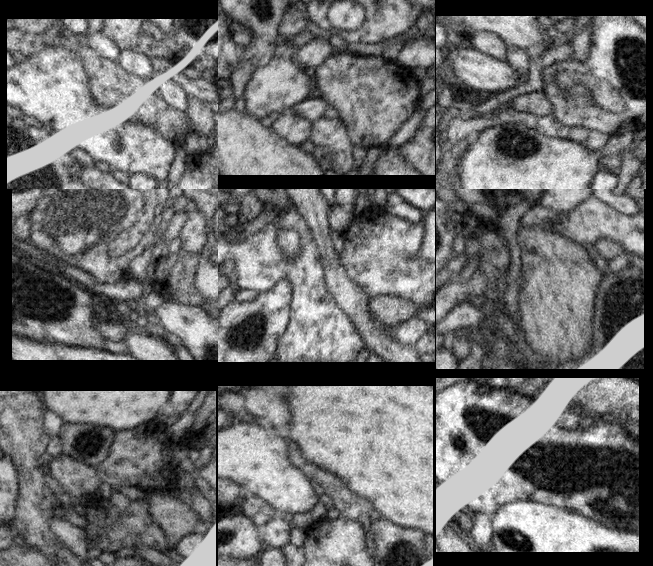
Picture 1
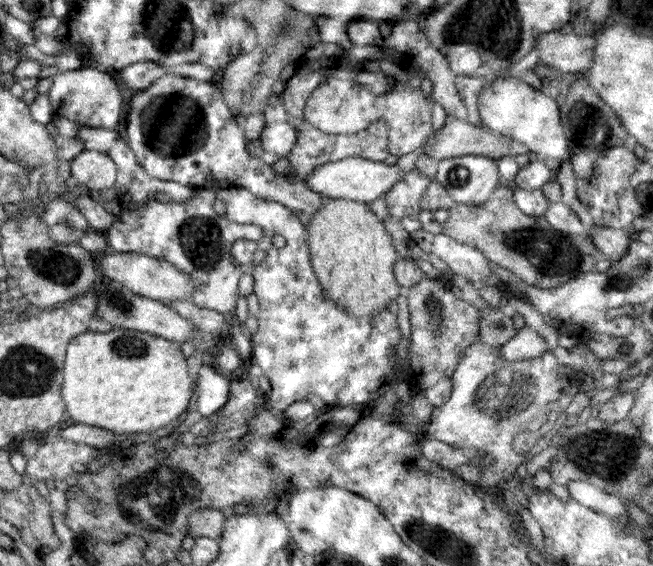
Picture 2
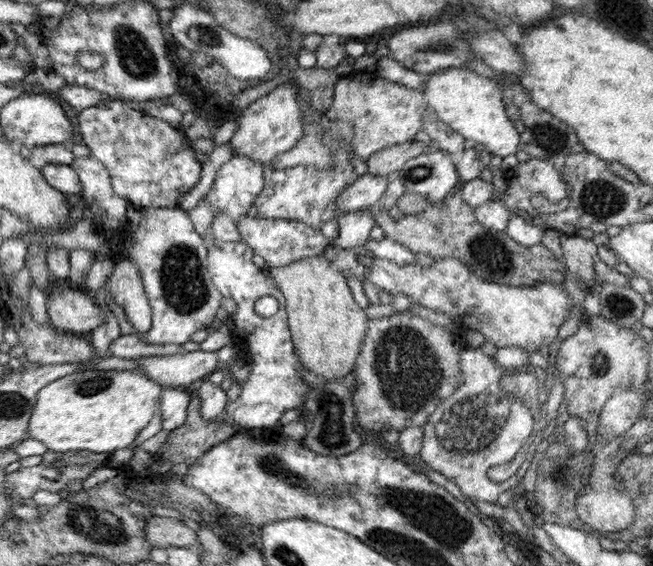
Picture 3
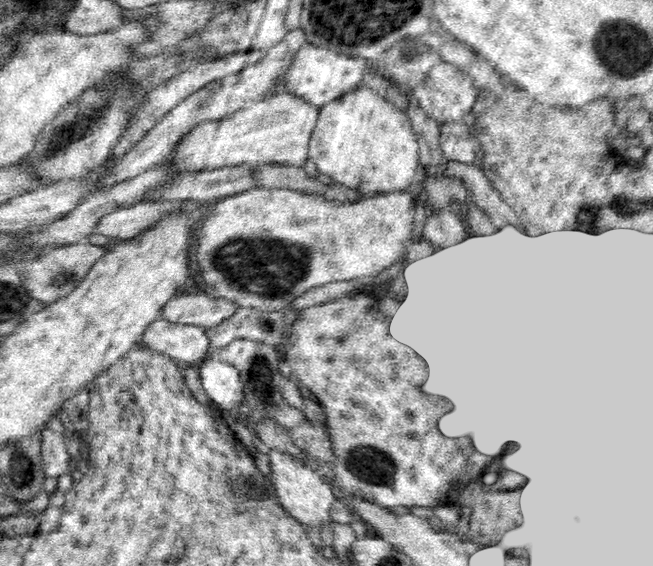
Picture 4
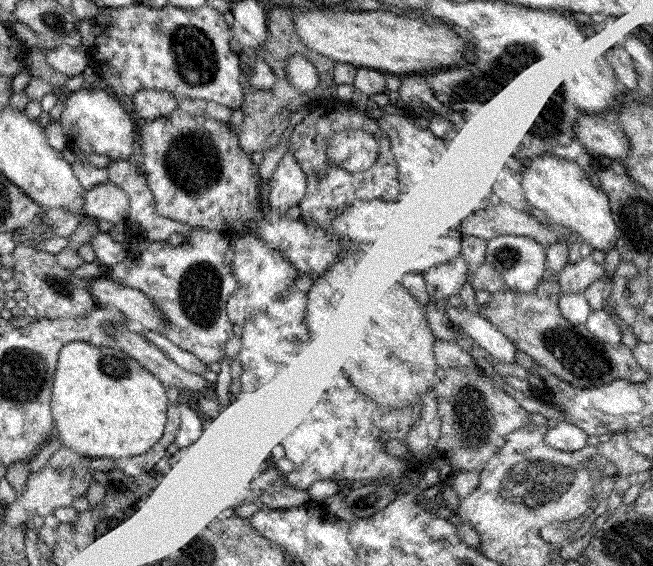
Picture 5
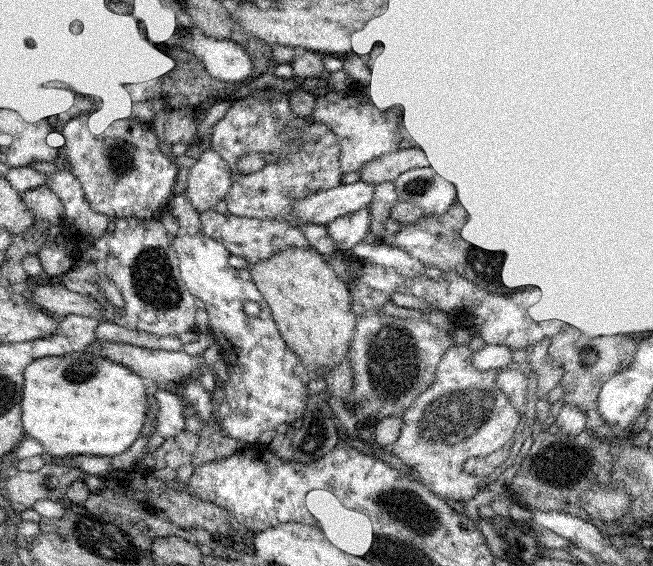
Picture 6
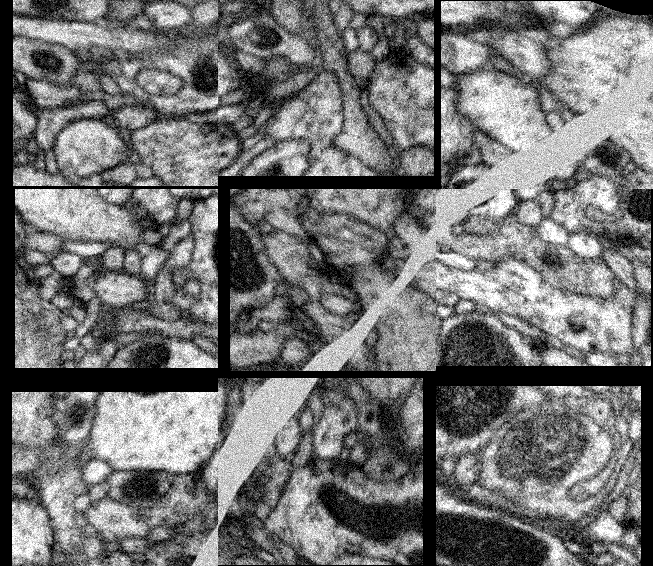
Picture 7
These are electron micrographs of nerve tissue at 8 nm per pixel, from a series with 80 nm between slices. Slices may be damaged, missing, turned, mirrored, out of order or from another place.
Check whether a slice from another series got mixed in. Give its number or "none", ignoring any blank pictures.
4

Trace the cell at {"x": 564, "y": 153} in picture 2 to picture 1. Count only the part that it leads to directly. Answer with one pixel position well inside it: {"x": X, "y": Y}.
{"x": 255, "y": 457}

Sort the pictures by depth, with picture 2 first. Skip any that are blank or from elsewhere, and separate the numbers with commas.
2, 5, 6, 3, 7, 1

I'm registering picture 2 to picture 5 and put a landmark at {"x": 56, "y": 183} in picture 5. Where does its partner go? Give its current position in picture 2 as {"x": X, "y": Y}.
{"x": 39, "y": 152}

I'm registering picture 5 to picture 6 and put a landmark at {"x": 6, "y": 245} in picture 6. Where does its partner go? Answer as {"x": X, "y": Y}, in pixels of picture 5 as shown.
{"x": 64, "y": 234}

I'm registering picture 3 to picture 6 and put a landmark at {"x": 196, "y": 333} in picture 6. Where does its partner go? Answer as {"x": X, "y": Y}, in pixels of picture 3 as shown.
{"x": 212, "y": 332}

